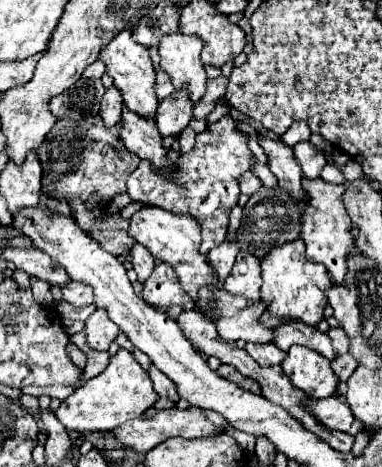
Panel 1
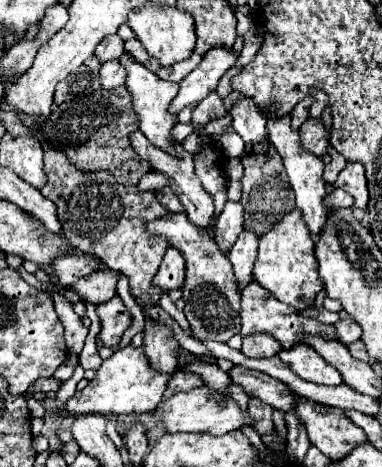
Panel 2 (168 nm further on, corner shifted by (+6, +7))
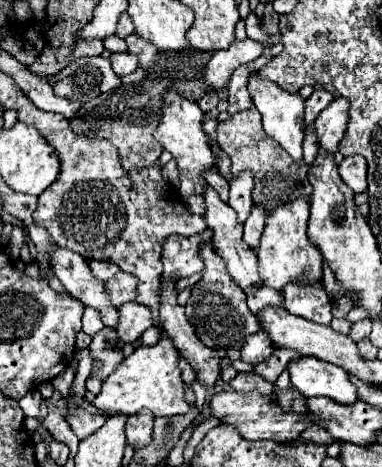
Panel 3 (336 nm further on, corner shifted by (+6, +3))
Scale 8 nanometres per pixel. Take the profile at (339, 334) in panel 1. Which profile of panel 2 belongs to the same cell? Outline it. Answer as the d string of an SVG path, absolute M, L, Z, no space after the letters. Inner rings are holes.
M346 318L346 320L338 320L336 322L336 330L338 330L338 336L340 336L340 342L342 344L352 344L360 338L360 324L356 324L356 320L352 318Z

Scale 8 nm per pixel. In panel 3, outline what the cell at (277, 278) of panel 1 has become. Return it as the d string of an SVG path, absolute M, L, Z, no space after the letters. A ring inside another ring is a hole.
M300 198L294 200L292 204L286 204L284 208L276 208L276 212L268 216L260 246L256 250L258 272L268 288L282 292L284 286L290 282L298 286L312 286L322 280L322 256L312 248L312 244L308 244L308 236L306 236L308 212L310 212L310 204Z

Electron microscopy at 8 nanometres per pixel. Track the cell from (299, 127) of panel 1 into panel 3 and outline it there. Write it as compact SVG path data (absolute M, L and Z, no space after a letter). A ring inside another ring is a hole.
M324 88L314 90L314 94L306 100L306 106L304 106L304 124L310 126L312 120L316 118L316 114L320 110L324 110L332 100L334 100L334 96L328 90L324 90Z

